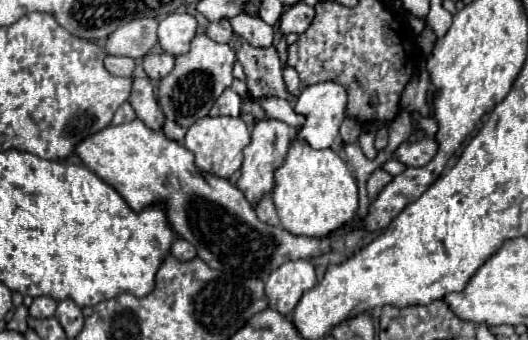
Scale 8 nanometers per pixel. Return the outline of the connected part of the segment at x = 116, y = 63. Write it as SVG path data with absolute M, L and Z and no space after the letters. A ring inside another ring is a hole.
M107 56L105 58L105 68L113 74L113 76L133 76L135 70L135 60L127 58L127 56Z

